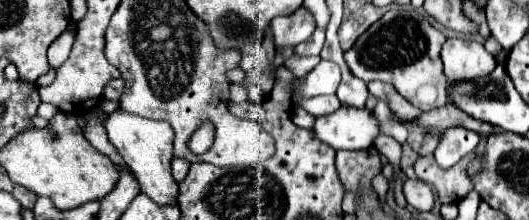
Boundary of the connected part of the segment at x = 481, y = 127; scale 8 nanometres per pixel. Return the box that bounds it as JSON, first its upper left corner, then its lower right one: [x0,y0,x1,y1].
[415,102,495,136]

